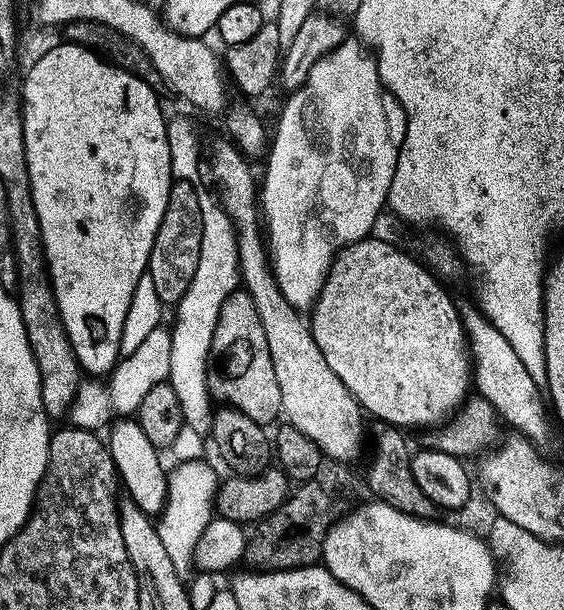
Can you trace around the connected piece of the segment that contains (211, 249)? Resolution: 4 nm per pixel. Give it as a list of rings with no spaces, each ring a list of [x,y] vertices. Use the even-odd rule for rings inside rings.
[[[206,190],[200,191],[201,218],[203,219],[203,237],[201,238],[201,258],[197,258],[197,271],[189,290],[174,305],[175,325],[170,325],[172,336],[172,365],[169,366],[169,382],[181,402],[181,414],[184,425],[204,438],[211,436],[211,427],[215,421],[213,401],[207,392],[207,361],[211,359],[213,330],[217,330],[217,318],[221,306],[231,292],[240,287],[239,251],[237,234],[229,214],[219,200]]]

